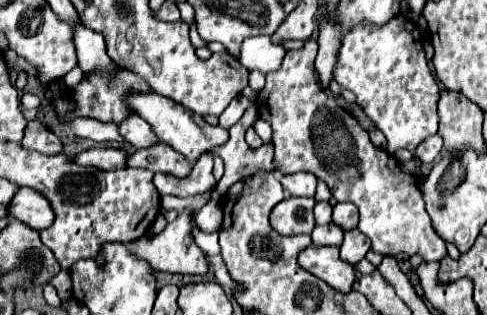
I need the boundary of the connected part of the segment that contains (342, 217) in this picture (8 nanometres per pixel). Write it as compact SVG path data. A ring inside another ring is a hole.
M336 203L334 205L334 213L332 213L332 221L336 225L340 225L344 231L350 231L358 225L358 209L352 203Z

